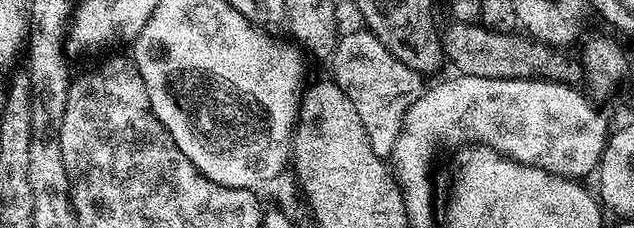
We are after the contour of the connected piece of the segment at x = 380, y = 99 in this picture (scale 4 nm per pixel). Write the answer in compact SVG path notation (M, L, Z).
M359 30L339 36L330 59L331 74L342 93L354 101L354 109L358 109L358 117L362 117L362 125L367 131L372 131L375 123L388 123L391 119L401 121L406 117L407 110L425 92L426 84L417 71L410 69L410 65L402 65L402 61L398 61L382 41L375 39L371 31Z

